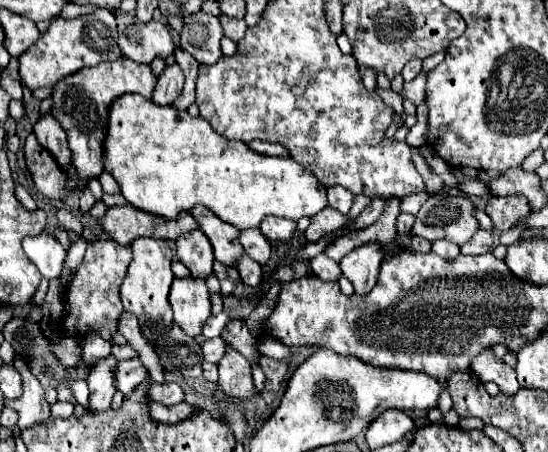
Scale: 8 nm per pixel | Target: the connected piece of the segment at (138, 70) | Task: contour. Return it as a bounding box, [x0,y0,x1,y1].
[50,56,158,182]

